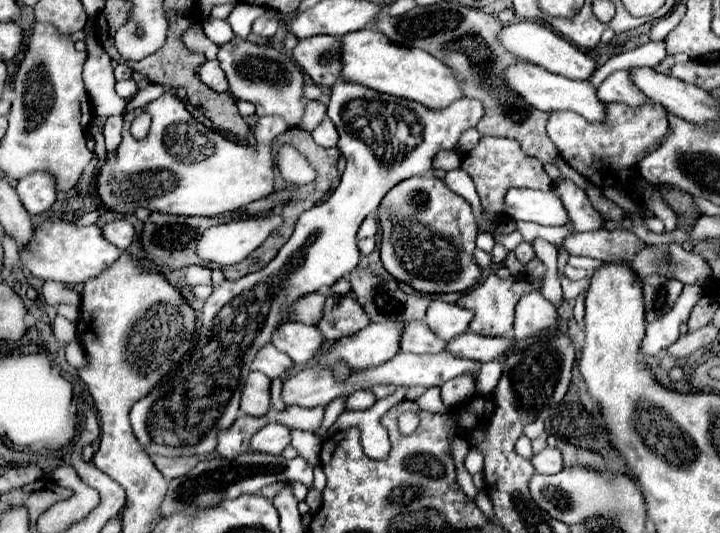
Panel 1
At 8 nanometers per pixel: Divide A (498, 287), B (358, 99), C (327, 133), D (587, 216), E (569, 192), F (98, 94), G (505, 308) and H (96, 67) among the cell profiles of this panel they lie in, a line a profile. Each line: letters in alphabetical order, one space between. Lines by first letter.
A G
B
C
D E
F H

